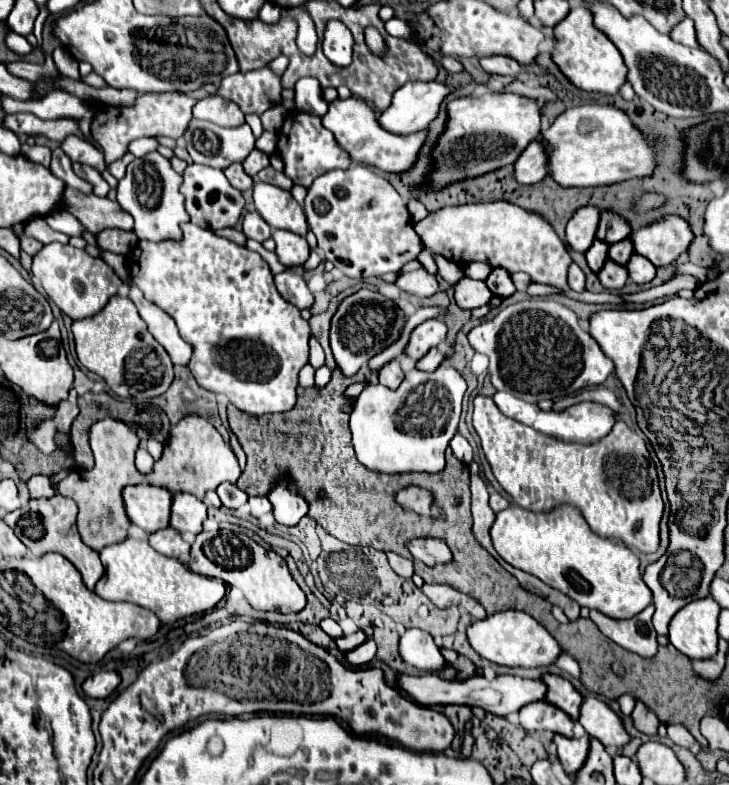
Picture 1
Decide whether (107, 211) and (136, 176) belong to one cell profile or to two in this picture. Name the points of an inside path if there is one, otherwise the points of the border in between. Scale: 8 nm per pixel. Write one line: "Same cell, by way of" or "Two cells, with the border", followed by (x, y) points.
Two cells, with the border (116, 201), (123, 207), (123, 210), (125, 210), (126, 213), (129, 213), (134, 218), (134, 231)

